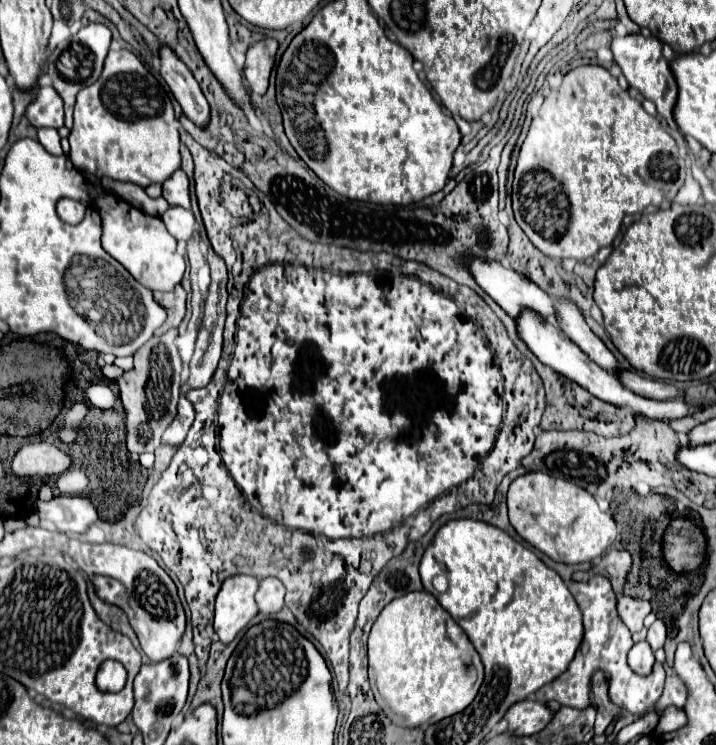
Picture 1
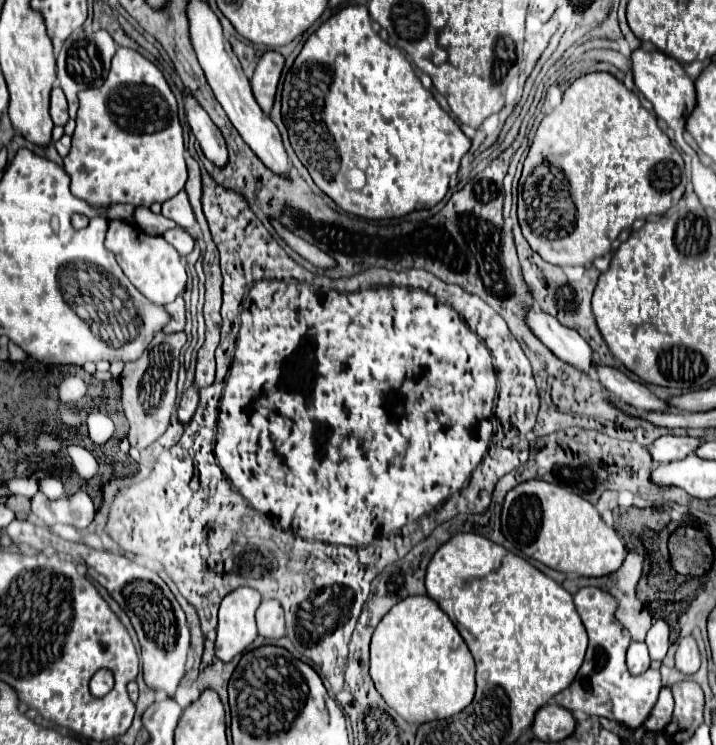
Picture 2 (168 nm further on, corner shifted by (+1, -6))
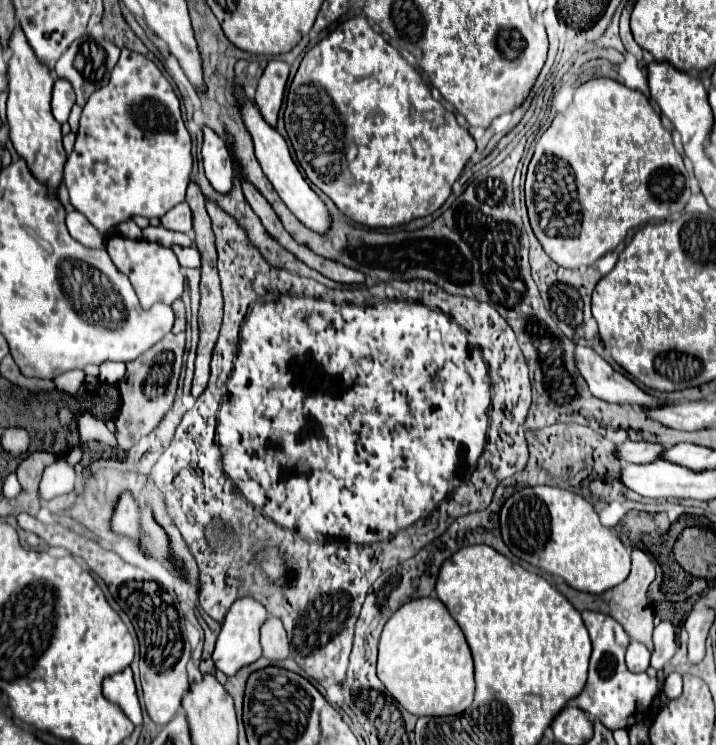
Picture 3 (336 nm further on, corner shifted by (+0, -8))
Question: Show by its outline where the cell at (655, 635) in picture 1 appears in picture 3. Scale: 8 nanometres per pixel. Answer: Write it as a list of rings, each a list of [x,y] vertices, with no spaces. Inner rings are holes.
[[[663,620],[655,626],[653,644],[655,644],[655,650],[653,650],[653,656],[651,656],[650,666],[653,666],[655,670],[661,670],[665,664],[669,664],[669,660],[673,658],[673,654],[677,650],[675,630],[673,630],[671,622]]]

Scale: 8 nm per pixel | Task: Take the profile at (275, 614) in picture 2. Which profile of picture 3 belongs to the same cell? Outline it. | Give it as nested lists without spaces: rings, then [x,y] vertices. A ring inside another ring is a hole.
[[[269,616],[261,626],[261,646],[263,646],[263,656],[269,658],[271,662],[289,656],[289,638],[279,618]]]

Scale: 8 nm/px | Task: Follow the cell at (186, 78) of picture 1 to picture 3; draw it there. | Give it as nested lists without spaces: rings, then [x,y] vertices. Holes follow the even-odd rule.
[[[203,126],[203,166],[205,176],[217,192],[229,192],[233,186],[233,160],[227,144],[215,130]]]

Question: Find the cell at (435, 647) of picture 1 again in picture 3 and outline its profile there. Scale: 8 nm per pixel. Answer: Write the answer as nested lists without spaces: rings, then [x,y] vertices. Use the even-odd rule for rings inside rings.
[[[415,598],[385,624],[379,640],[377,676],[401,708],[413,716],[455,716],[473,702],[473,658],[459,624],[439,598]]]

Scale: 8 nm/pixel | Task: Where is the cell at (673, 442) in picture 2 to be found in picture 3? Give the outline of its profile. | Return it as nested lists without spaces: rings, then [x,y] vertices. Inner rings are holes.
[[[625,442],[619,450],[617,456],[625,462],[631,464],[651,464],[653,460],[659,460],[659,456],[665,452],[663,444],[655,442]]]

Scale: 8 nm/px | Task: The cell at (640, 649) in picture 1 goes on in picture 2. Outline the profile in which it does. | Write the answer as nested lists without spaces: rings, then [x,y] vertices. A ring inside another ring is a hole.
[[[632,642],[628,648],[628,670],[632,674],[642,674],[650,666],[650,656],[648,648],[644,642]]]

